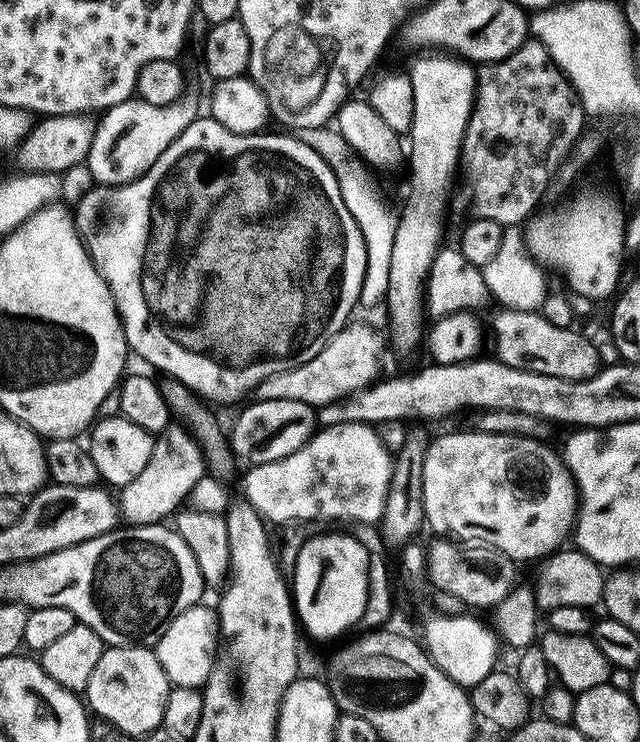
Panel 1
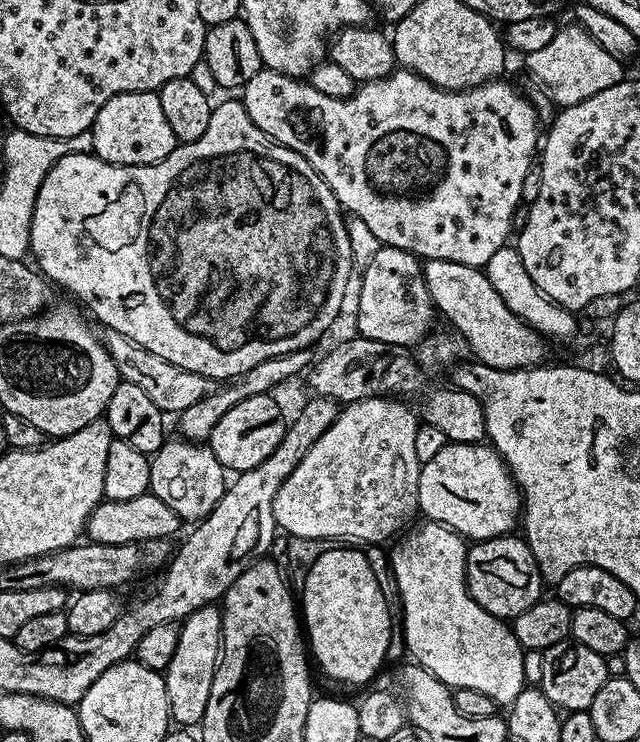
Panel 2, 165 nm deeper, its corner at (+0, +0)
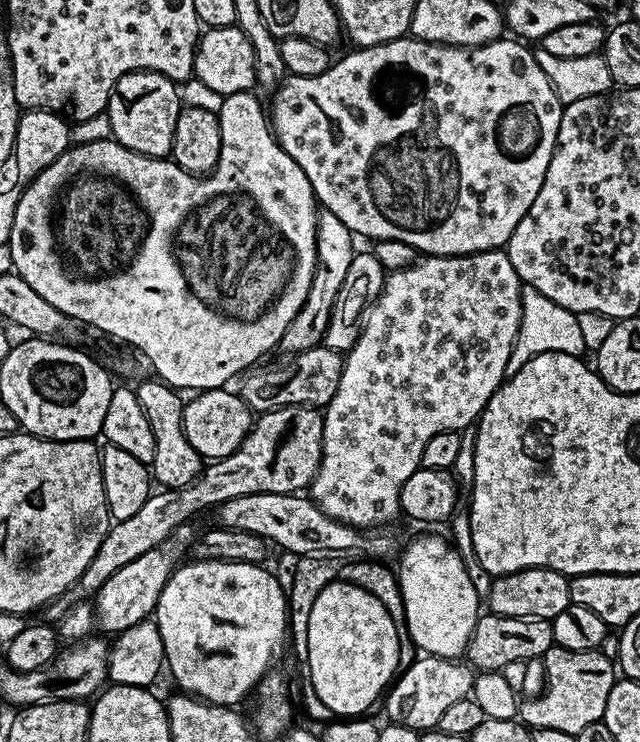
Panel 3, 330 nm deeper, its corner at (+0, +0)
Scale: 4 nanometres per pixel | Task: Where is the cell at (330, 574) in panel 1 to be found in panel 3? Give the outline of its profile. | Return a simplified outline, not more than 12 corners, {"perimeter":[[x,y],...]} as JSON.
{"perimeter":[[366,590],[314,598],[306,665],[336,718],[393,683],[401,629]]}

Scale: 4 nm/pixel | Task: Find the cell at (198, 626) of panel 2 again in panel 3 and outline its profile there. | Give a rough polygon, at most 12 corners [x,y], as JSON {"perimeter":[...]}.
{"perimeter":[[193,559],[156,603],[181,693],[236,706],[286,640],[267,567]]}

